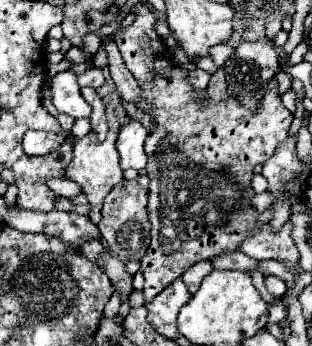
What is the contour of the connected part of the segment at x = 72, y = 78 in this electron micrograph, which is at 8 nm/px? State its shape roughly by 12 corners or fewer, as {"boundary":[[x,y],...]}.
{"boundary":[[62,71],[50,81],[52,103],[74,119],[90,117],[78,73]]}

